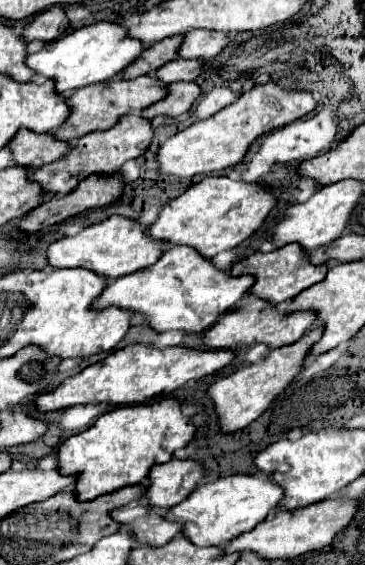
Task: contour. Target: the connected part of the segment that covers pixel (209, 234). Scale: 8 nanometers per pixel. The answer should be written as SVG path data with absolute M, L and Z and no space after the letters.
M206 177L188 187L178 199L166 203L146 233L156 241L188 245L208 259L220 251L234 249L238 243L248 239L274 207L276 197L256 183L232 181L228 177Z

